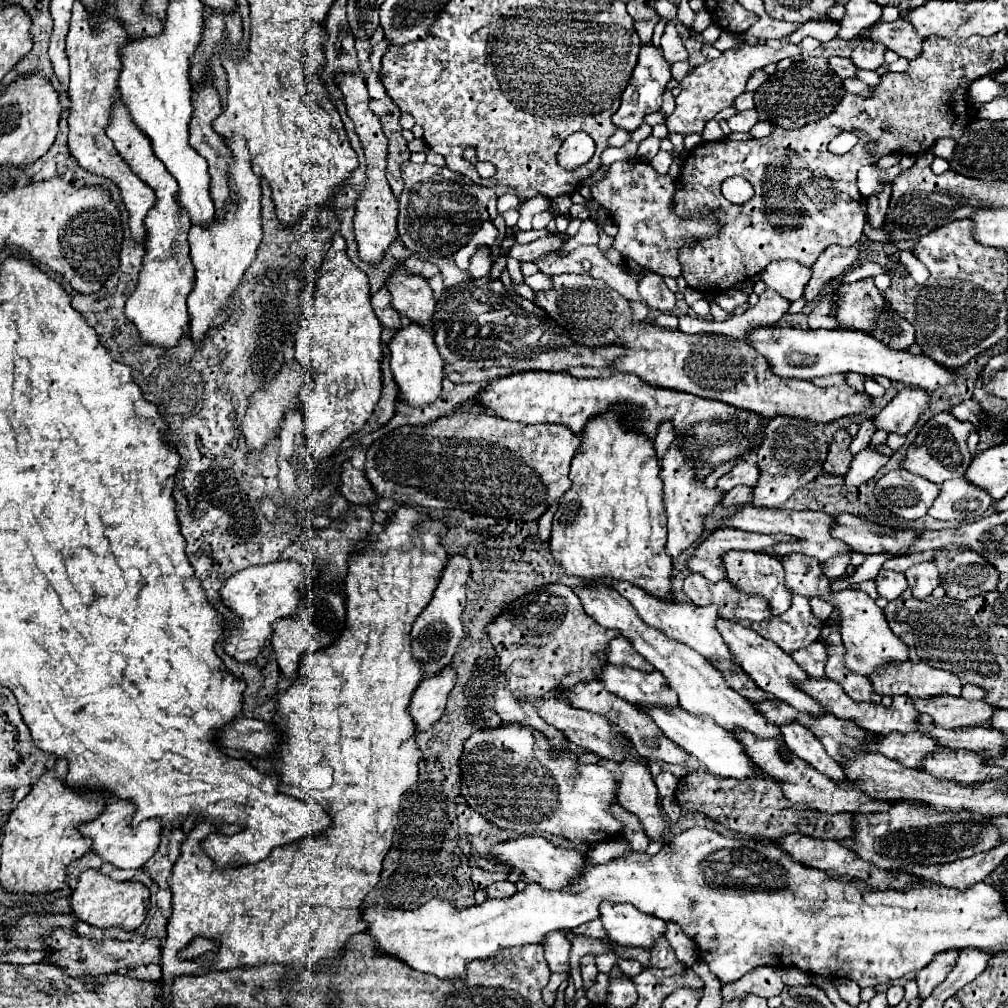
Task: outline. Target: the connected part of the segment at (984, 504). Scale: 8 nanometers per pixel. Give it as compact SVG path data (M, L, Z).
M954 478L946 480L946 484L940 484L940 494L938 500L930 506L930 516L938 520L952 520L952 522L962 522L962 520L980 520L992 504L992 498L966 482L964 478Z

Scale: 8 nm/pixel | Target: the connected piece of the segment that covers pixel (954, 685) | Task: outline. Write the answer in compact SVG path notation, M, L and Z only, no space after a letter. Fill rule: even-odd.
M902 662L888 664L870 676L874 692L884 696L904 694L910 698L930 698L930 696L960 696L962 684L956 674L940 668L932 668L926 662Z

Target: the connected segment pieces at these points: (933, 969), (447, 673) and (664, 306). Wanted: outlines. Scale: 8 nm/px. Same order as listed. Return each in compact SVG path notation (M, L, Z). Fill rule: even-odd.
M958 950L940 952L938 956L934 956L934 960L926 968L922 968L916 974L916 982L920 988L920 1000L926 1000L932 994L932 990L946 978L950 968L954 968L956 960L958 960Z
M446 668L438 676L424 678L418 684L408 706L408 712L418 732L430 730L438 722L438 718L446 708L446 698L454 686L454 680L456 680L456 674L450 668Z
M648 272L642 278L638 292L644 298L644 302L648 304L648 308L654 308L658 312L670 312L676 306L676 298L670 292L670 288L664 284L664 278L654 272Z

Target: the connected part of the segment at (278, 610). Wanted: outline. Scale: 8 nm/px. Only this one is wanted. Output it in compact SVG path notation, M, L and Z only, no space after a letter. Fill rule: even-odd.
M276 560L264 566L250 566L230 576L220 594L224 604L240 616L240 630L234 630L226 640L224 650L238 662L254 660L272 638L272 624L280 618L294 616L300 604L300 588L310 576L310 568L296 560Z

